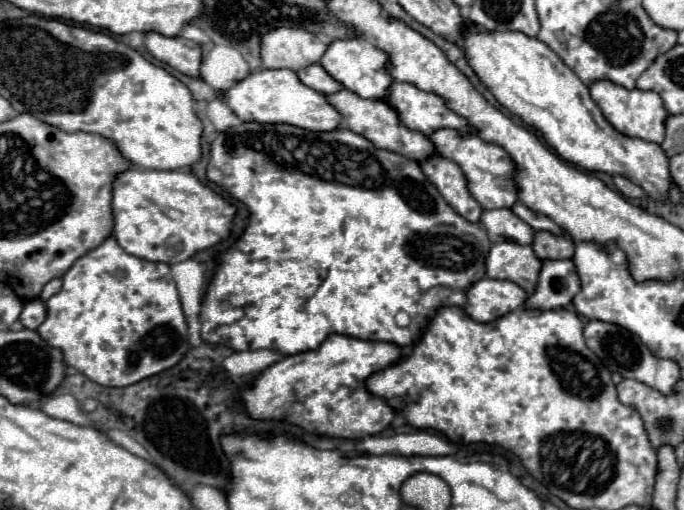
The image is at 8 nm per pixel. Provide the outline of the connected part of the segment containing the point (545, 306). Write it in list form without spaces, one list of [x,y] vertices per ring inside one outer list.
[[[545,259],[541,261],[535,293],[529,293],[525,307],[533,311],[561,309],[577,295],[577,273],[573,273],[571,259]]]

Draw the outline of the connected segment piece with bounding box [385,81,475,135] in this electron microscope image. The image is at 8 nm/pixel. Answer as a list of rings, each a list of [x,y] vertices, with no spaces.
[[[391,83],[385,101],[397,111],[401,123],[411,131],[429,135],[435,129],[451,127],[461,135],[475,133],[475,129],[471,129],[463,117],[445,107],[439,95],[425,93],[411,83]]]

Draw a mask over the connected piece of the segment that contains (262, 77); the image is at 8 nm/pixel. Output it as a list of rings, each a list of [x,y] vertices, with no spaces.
[[[259,69],[237,81],[227,91],[221,91],[221,99],[241,121],[259,123],[289,123],[309,131],[329,131],[341,123],[341,115],[327,103],[323,93],[317,93],[303,85],[295,71],[289,69]]]

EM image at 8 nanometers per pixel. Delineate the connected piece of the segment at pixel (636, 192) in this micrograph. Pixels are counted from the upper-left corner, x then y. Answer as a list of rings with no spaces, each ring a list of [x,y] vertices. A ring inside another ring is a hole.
[[[613,177],[613,183],[615,183],[615,187],[627,197],[627,199],[633,199],[633,197],[641,197],[643,195],[643,189],[641,187],[637,187],[635,183],[631,183],[629,179],[625,179],[625,177]]]

